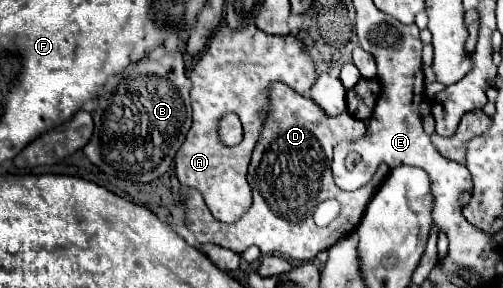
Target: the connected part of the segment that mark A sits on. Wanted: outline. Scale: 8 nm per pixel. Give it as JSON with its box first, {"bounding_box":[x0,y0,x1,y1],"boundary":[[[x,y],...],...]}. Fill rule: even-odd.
{"bounding_box":[175,25,317,223],"boundary":[[[221,25],[209,41],[207,51],[189,73],[189,79],[193,83],[193,123],[185,143],[175,155],[175,175],[181,185],[193,187],[203,195],[215,219],[223,223],[235,223],[251,207],[247,165],[265,123],[263,115],[269,107],[271,83],[279,81],[295,89],[299,95],[309,95],[309,87],[317,79],[315,65],[307,49],[295,35],[275,37],[265,35],[255,25],[239,31]],[[227,113],[239,115],[243,125],[243,141],[235,147],[229,147],[219,139],[219,121]]]}

